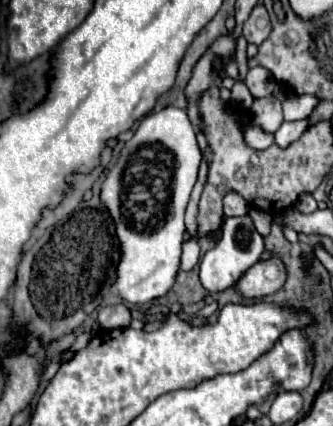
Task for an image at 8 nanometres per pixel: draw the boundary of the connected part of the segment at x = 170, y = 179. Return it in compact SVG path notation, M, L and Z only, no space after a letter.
M168 106L160 112L150 112L148 116L140 120L140 126L134 132L132 140L128 140L124 150L120 152L116 166L108 172L102 184L102 202L114 216L116 232L118 232L118 238L122 240L122 260L118 264L118 284L114 284L114 288L124 300L132 304L152 302L164 296L174 284L174 278L180 266L182 242L186 234L184 210L198 176L200 158L202 156L196 142L196 134L188 120L186 110Z

